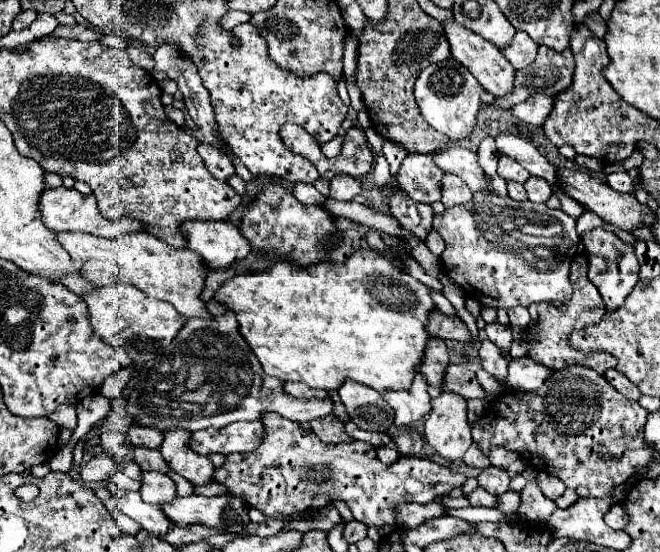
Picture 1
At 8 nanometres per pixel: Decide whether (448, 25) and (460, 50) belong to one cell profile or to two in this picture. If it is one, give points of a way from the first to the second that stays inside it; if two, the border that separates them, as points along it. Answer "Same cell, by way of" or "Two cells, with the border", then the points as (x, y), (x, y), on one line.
Same cell, by way of (454, 38)

